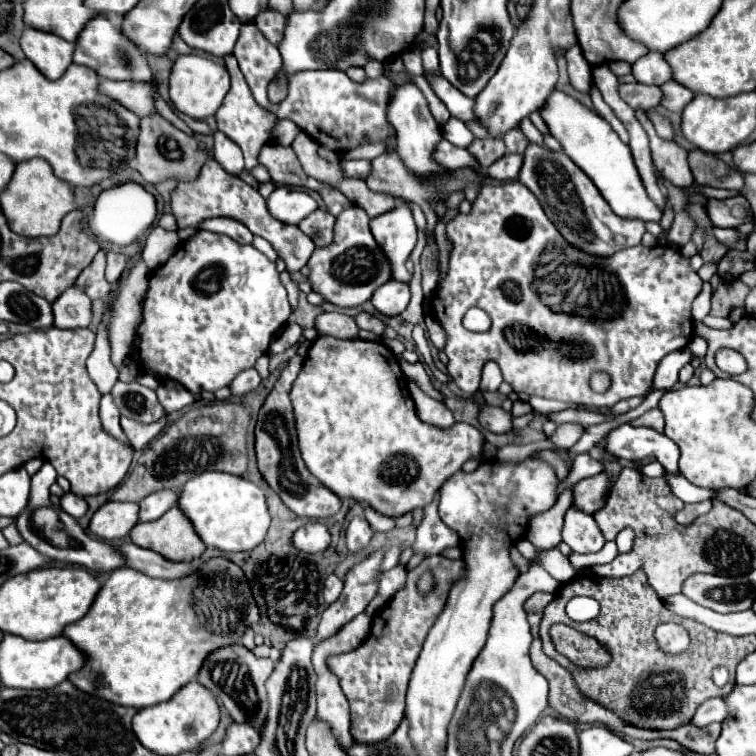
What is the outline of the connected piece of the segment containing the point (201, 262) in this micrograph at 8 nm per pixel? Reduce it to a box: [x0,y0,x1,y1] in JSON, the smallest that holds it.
[131,230,291,394]

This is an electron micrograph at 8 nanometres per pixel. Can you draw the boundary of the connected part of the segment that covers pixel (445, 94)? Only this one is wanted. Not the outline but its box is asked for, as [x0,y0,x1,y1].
[425,74,477,122]

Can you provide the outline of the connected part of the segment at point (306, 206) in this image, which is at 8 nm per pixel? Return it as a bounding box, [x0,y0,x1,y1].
[267,186,317,224]

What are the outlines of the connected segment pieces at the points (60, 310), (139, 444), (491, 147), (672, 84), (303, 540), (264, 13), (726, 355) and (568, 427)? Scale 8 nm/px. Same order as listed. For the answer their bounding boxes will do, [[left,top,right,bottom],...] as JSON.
[[53,288,91,328],[121,414,167,450],[467,138,505,168],[661,80,695,112],[293,522,331,554],[253,8,285,44],[715,350,747,376],[549,424,583,450]]

